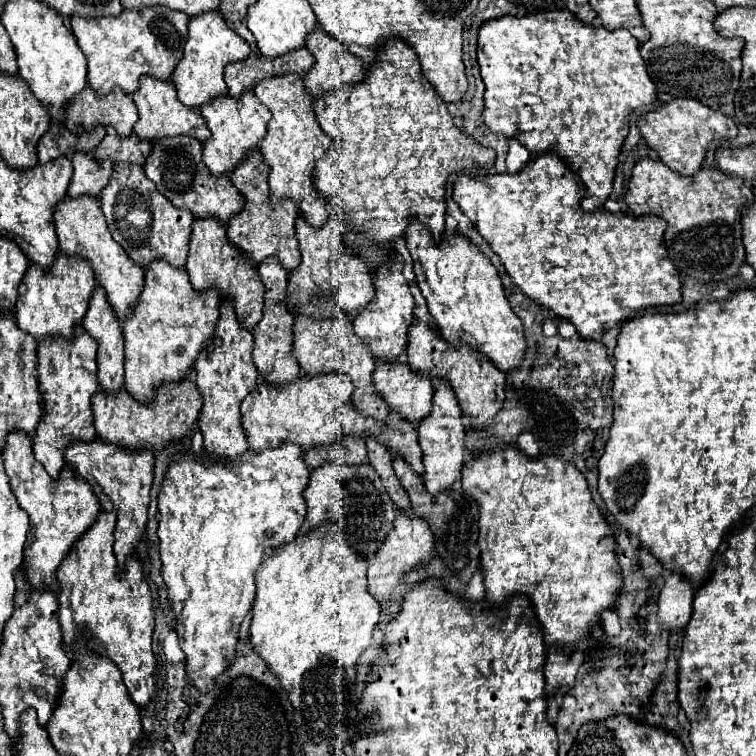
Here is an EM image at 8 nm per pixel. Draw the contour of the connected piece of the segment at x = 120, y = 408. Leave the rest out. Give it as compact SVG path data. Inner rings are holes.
M186 376L180 382L164 382L162 386L158 386L154 400L148 404L134 400L126 388L120 388L118 392L98 390L92 398L92 406L94 406L94 426L102 440L120 444L130 450L146 448L158 452L170 440L180 440L190 434L190 428L198 420L198 412L202 408L202 396L200 390L196 388L194 378Z

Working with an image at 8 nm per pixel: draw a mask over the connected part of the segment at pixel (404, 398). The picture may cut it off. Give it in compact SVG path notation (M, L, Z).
M380 362L380 366L374 368L372 380L388 408L402 414L414 426L432 410L432 380L412 372L408 362Z

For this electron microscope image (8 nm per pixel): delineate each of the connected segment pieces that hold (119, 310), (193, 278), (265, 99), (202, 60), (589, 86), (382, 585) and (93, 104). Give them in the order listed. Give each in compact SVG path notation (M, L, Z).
M66 196L56 204L54 222L56 222L56 236L60 242L60 250L66 254L78 254L92 262L96 280L98 284L104 286L110 306L114 308L116 316L124 320L130 314L132 304L136 302L144 286L144 270L122 250L122 246L116 246L108 230L106 218L102 214L100 202L94 196L90 198L88 196L78 196L78 198Z
M214 216L208 218L194 218L192 234L190 234L190 250L186 260L186 272L190 274L190 282L196 290L218 288L222 298L230 298L236 308L238 322L252 330L256 322L262 318L264 308L264 284L260 280L258 268L250 264L246 252L238 250L230 244L226 236L226 224Z
M284 74L284 76L270 76L264 78L254 86L254 94L258 100L270 110L272 118L268 122L268 134L260 142L260 152L264 162L270 166L270 192L272 202L280 202L284 198L292 198L298 202L300 212L304 214L306 222L320 228L328 220L326 202L318 196L314 186L314 162L318 154L326 154L332 146L330 138L322 132L316 114L312 110L312 100L306 92L306 86L300 74Z
M202 12L188 20L188 42L184 46L184 56L172 72L172 84L176 86L178 98L182 104L200 108L216 96L226 94L224 86L224 66L228 62L238 62L248 58L250 46L244 38L240 38L218 12Z
M568 10L486 20L478 30L478 66L486 84L482 120L496 134L520 140L532 154L548 150L560 154L586 186L582 210L592 212L600 208L612 192L618 154L628 134L630 112L656 102L654 84L648 78L638 48L638 40L628 30L594 28Z
M400 512L394 518L392 526L394 528L388 532L380 550L376 552L374 564L368 568L368 586L370 586L372 596L376 600L380 600L380 604L384 604L390 598L390 594L398 588L398 584L402 584L402 580L410 568L422 566L424 562L430 560L430 552L432 552L432 544L434 544L434 536L430 532L428 522L424 522L424 518L420 518L416 514Z
M86 86L86 90L78 92L72 102L68 102L64 126L72 132L84 132L96 124L112 124L118 134L128 136L132 134L136 120L136 106L120 88L114 88L102 98L90 86Z

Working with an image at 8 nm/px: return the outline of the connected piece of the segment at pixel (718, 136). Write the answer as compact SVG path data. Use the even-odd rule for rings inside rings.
M674 98L670 102L664 102L638 118L636 124L646 144L658 152L660 160L682 176L694 176L702 168L706 148L712 140L732 140L738 134L732 118L692 98Z

